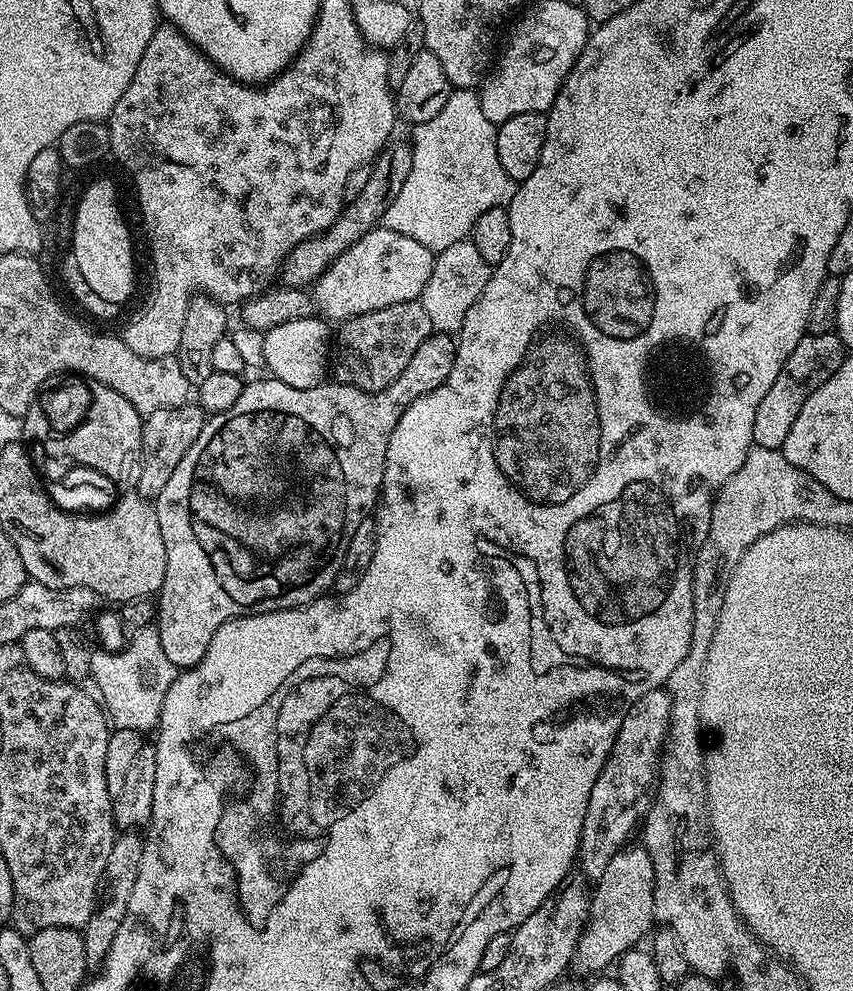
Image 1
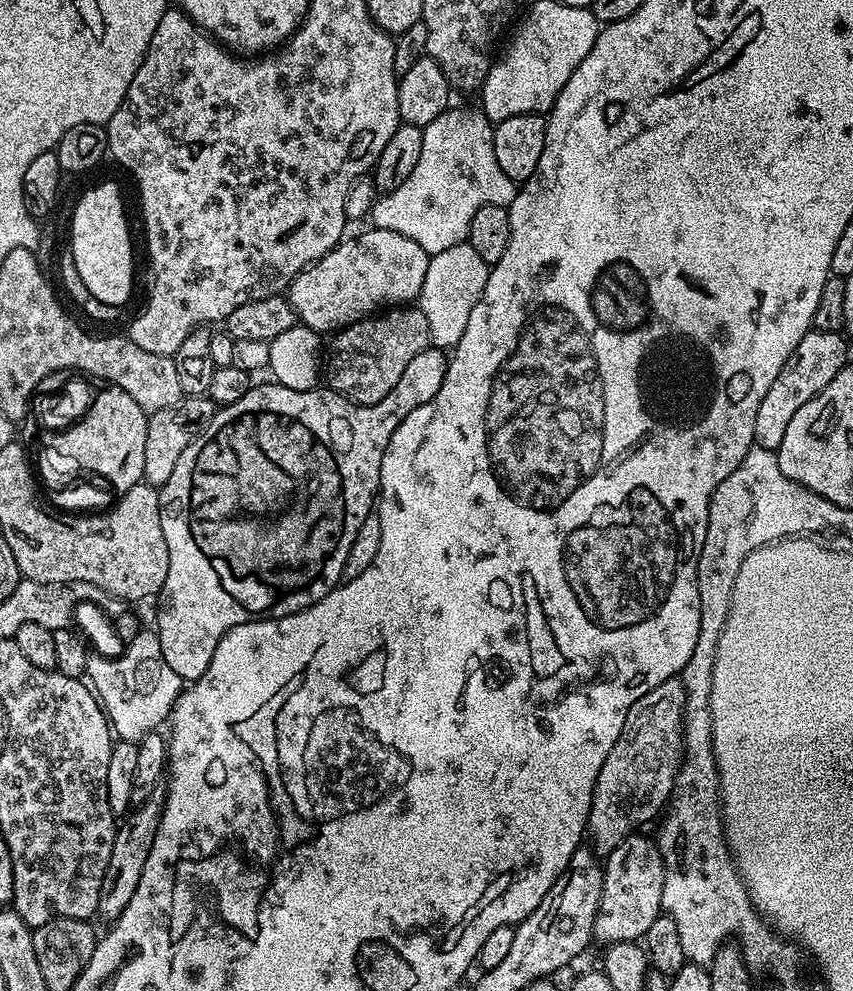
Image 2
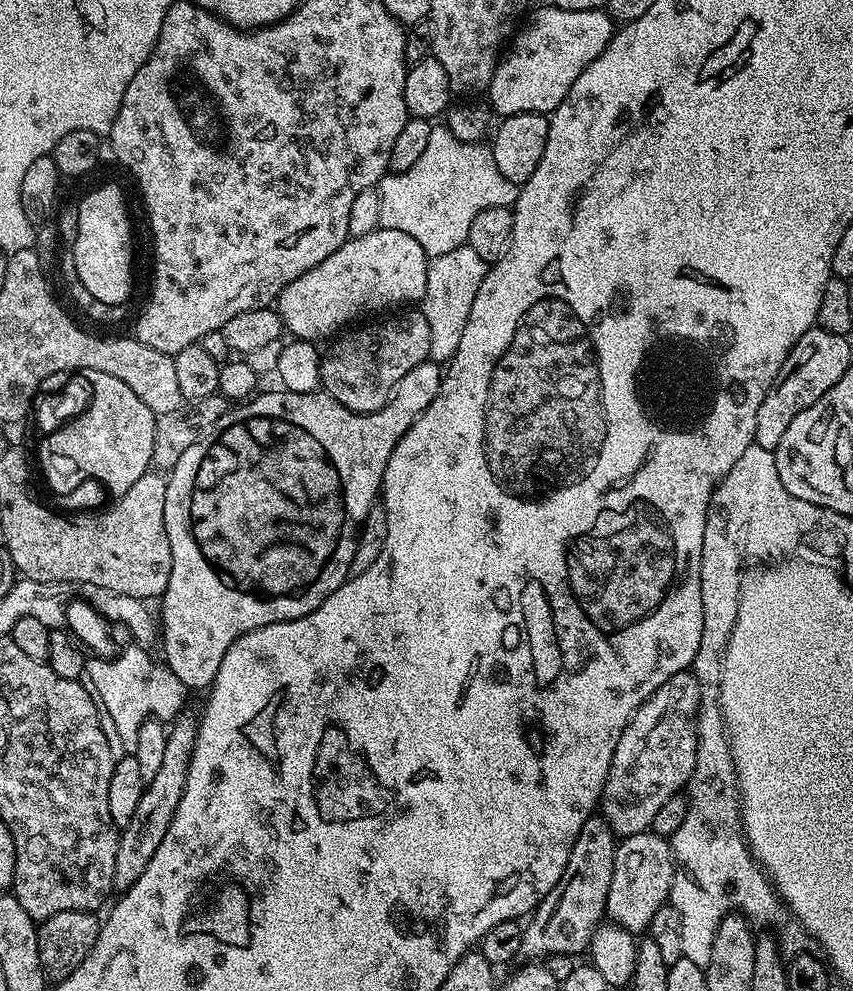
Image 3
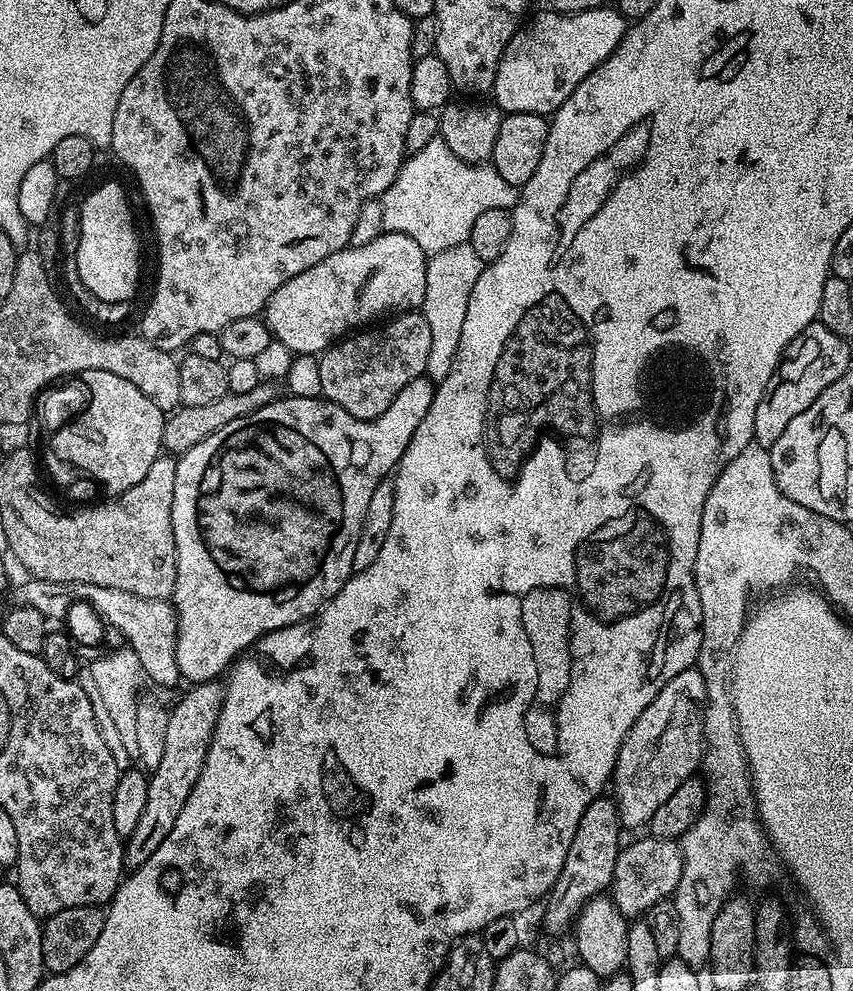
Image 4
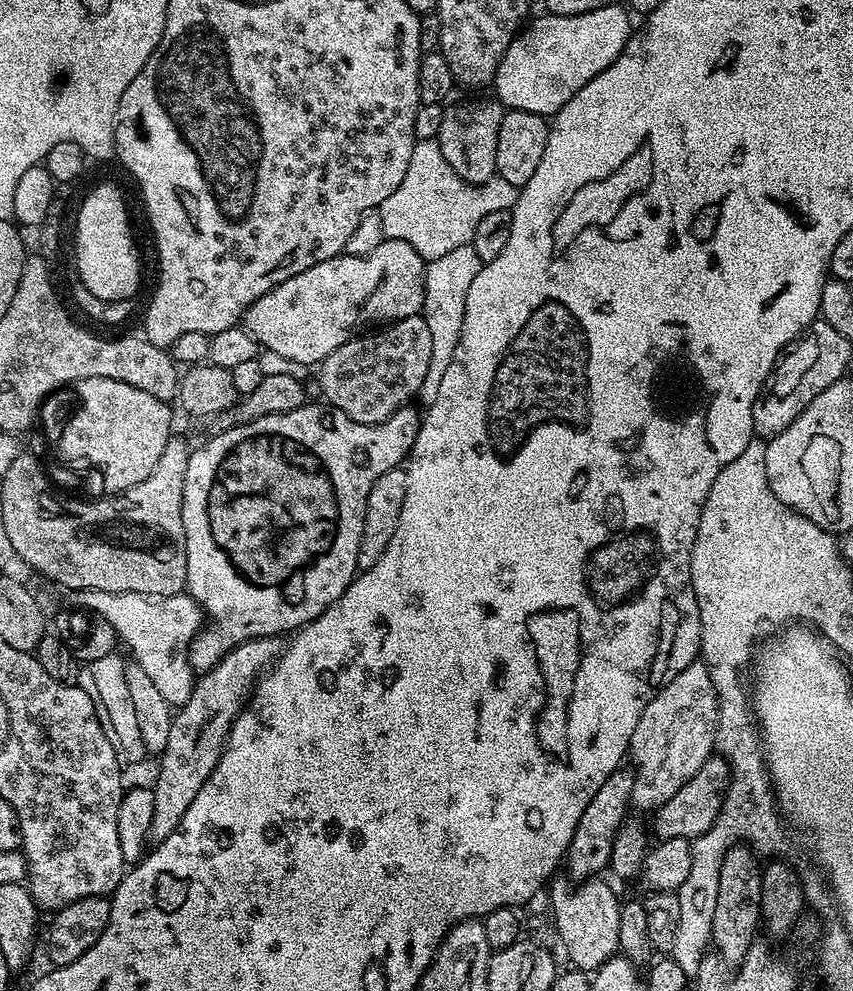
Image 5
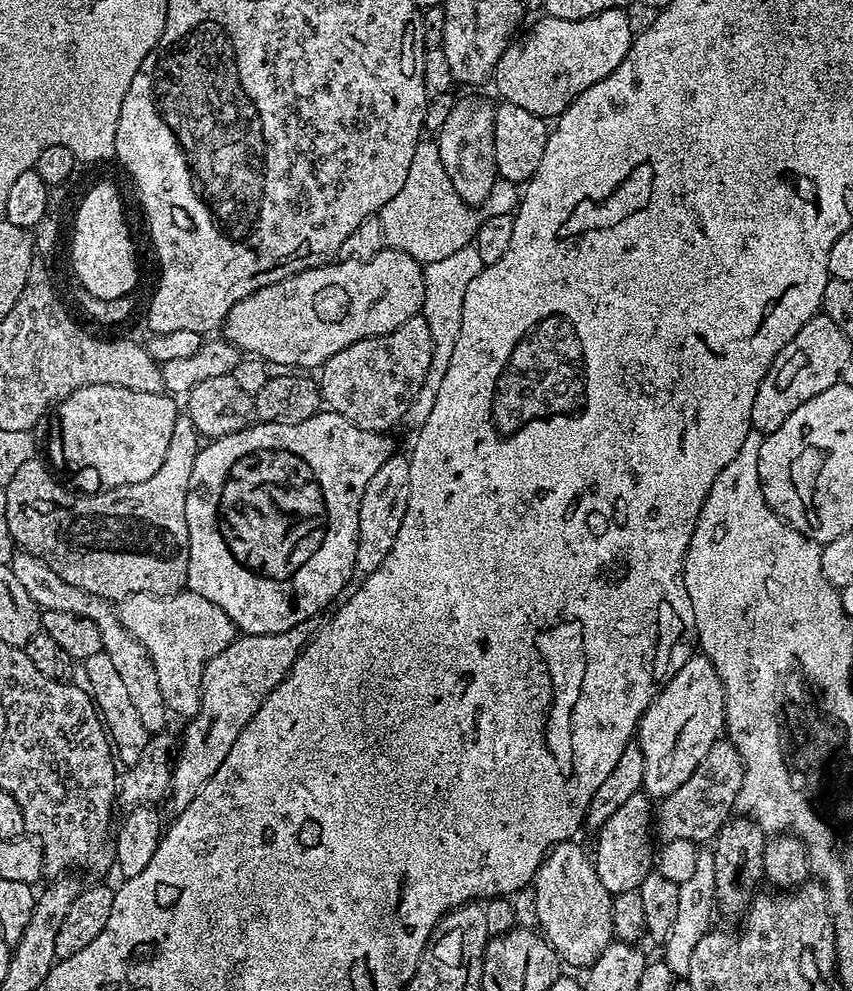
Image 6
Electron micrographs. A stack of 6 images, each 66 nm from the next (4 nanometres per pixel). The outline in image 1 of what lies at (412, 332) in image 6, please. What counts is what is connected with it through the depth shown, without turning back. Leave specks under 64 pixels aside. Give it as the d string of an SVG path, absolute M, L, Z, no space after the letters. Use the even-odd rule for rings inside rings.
M419 300L394 302L382 310L370 310L343 321L334 332L334 351L330 356L330 372L335 383L349 384L363 392L381 392L414 358L418 346L432 335L430 318Z

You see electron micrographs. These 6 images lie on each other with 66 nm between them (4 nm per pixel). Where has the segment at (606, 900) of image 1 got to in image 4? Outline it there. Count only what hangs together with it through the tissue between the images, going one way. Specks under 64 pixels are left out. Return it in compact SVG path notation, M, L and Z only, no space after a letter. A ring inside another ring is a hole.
M645 839L636 840L633 844L625 843L614 866L610 899L626 918L643 917L655 904L669 899L682 878L684 859L679 843L675 840Z

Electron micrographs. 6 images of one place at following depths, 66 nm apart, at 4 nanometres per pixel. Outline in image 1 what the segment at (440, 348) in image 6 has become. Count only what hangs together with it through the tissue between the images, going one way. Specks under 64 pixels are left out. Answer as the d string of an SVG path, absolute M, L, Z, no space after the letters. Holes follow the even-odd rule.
M471 239L455 242L435 253L430 278L419 298L422 310L426 310L430 318L433 332L459 333L462 322L466 322L466 314L470 314L470 306L474 306L482 290L486 290L489 275L490 266L484 261L482 254L478 254Z

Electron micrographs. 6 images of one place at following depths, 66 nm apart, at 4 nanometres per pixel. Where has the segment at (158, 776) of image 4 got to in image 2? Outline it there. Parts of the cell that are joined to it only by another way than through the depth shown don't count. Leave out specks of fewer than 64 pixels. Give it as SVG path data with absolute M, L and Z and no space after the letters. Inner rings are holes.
M156 787L146 802L135 805L119 821L114 846L110 846L110 862L102 878L102 890L98 894L98 916L105 922L117 920L122 910L126 910L134 886L138 886L138 878L142 878L142 870L146 870L146 858L150 858L150 846L154 846L154 834L158 834L158 822L162 818L164 793L163 787Z

